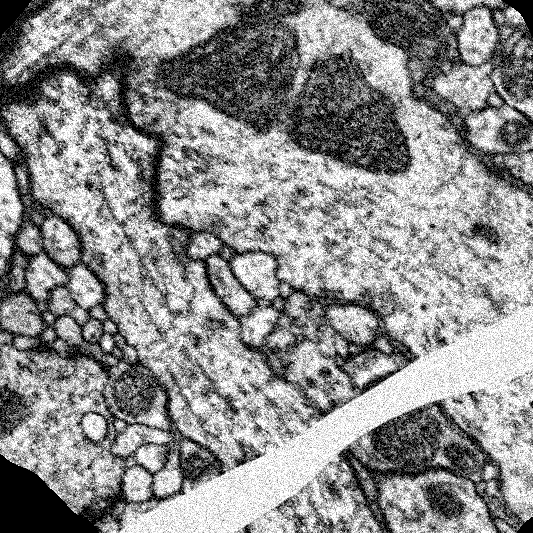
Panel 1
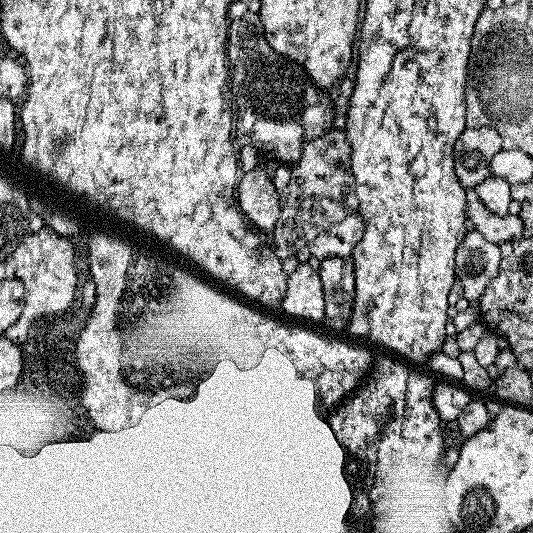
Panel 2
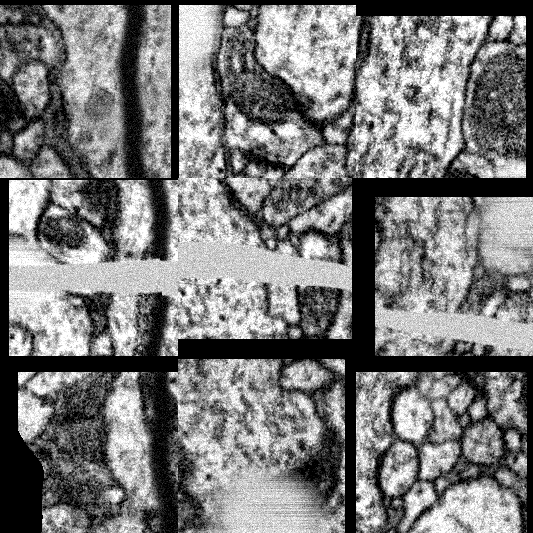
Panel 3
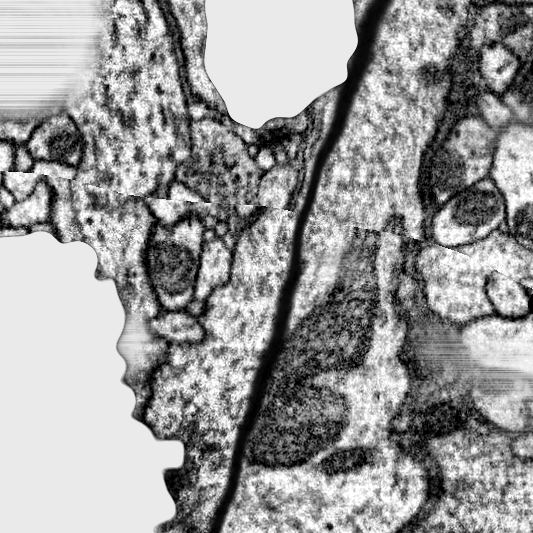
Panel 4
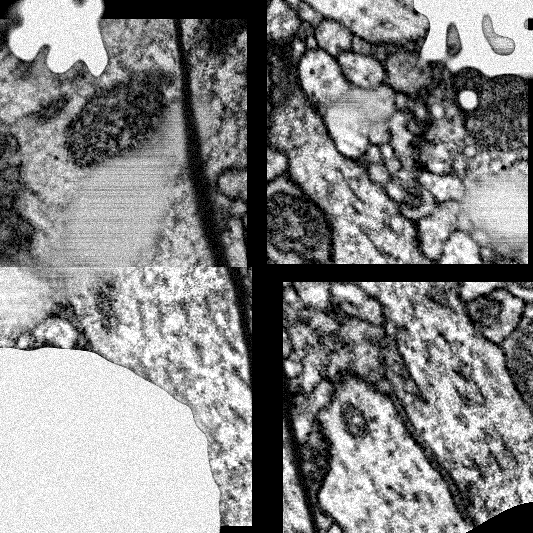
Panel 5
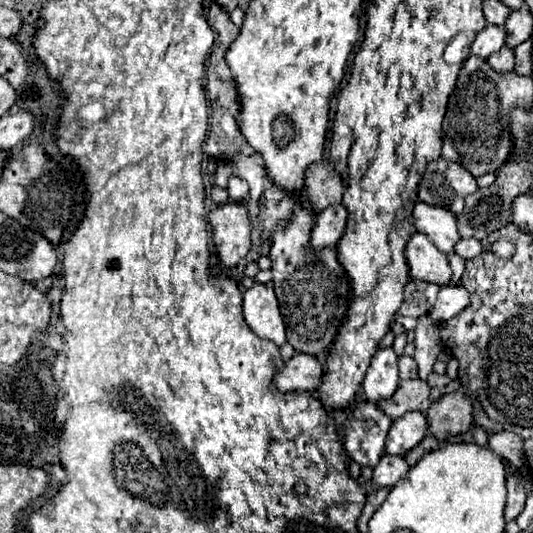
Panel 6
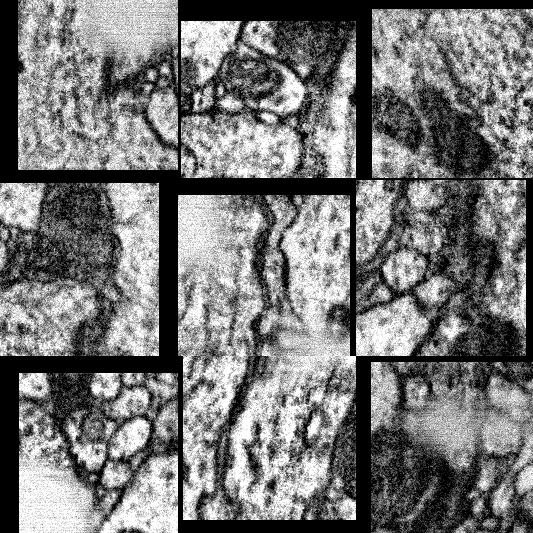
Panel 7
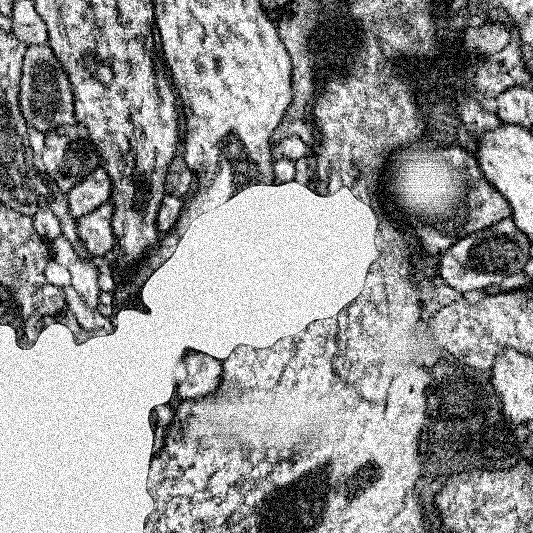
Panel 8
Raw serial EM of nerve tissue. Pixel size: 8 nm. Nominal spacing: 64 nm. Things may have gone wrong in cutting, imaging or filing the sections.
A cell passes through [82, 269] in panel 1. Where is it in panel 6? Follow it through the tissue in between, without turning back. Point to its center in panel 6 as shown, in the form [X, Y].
[382, 379]

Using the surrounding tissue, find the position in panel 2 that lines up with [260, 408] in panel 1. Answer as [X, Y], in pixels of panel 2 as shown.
[386, 169]

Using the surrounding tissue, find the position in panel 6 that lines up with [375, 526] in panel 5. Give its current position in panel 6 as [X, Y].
[273, 16]

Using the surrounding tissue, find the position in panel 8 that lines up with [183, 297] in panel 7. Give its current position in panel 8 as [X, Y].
[386, 117]

